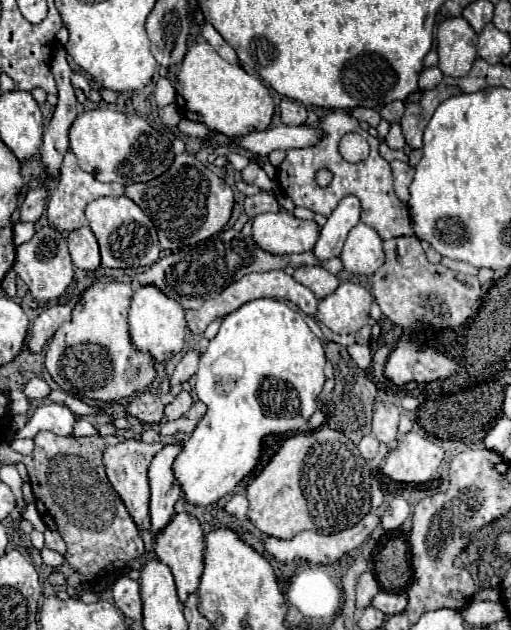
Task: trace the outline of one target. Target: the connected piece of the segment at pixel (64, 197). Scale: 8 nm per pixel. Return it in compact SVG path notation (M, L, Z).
M69 150L63 158L63 166L61 166L61 176L59 176L59 184L57 190L51 194L49 202L47 202L47 220L51 222L51 226L55 226L57 230L75 230L81 226L87 226L87 218L85 218L85 206L101 196L123 196L125 194L125 186L123 184L103 184L99 180L95 180L91 174L83 172L77 164L75 154Z

